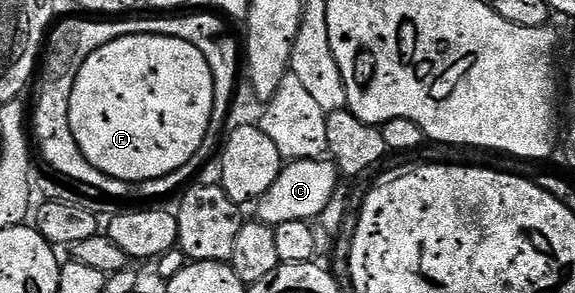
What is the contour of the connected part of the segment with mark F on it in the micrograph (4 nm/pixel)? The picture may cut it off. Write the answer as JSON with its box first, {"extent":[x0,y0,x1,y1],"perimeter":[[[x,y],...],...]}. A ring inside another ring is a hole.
{"extent":[69,34,214,186],"perimeter":[[[137,34],[136,36],[117,38],[113,42],[101,46],[93,54],[89,54],[85,66],[81,66],[81,70],[73,82],[73,94],[69,98],[69,126],[73,130],[73,138],[77,142],[77,146],[81,146],[81,154],[85,154],[85,158],[94,168],[101,170],[114,180],[126,180],[128,185],[135,186],[142,180],[159,180],[162,176],[171,176],[174,172],[181,171],[198,154],[199,147],[208,143],[207,131],[213,114],[214,101],[213,74],[209,70],[209,62],[205,62],[205,54],[201,54],[201,50],[197,50],[197,46],[172,36]]]}

